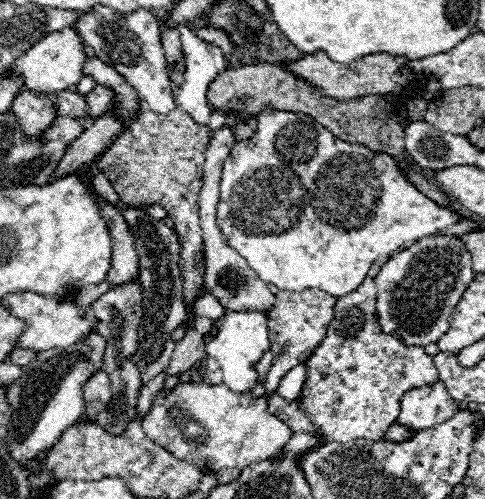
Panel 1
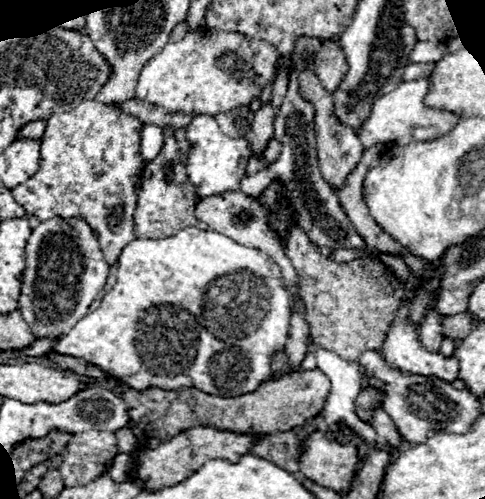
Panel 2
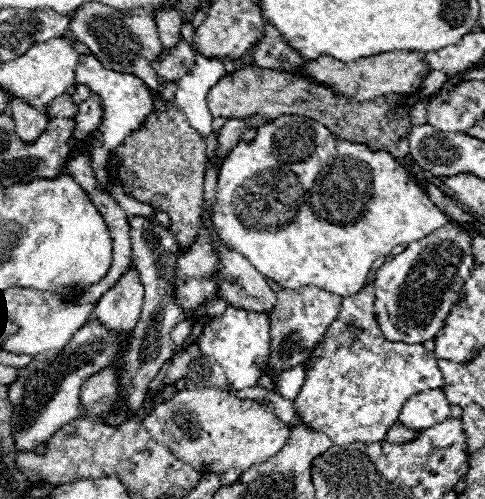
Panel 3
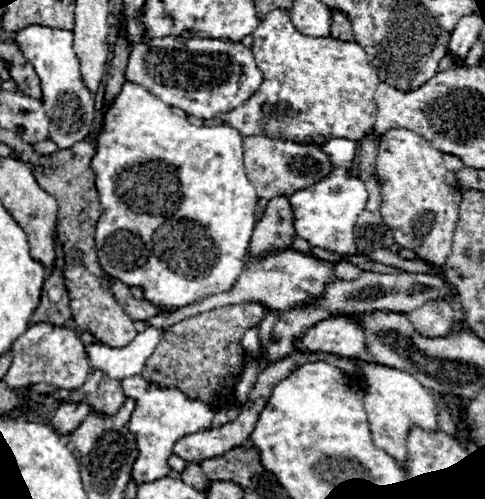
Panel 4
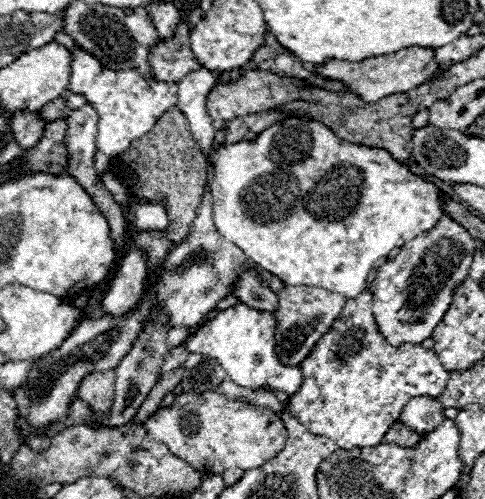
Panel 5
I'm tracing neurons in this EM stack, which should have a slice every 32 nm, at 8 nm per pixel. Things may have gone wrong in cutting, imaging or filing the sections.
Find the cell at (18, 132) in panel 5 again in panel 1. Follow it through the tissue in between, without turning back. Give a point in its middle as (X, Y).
(35, 112)

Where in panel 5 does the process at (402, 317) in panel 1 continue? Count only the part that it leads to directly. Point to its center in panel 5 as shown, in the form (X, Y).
(412, 294)

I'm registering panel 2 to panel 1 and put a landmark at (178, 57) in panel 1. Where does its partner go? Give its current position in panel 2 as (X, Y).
(368, 409)

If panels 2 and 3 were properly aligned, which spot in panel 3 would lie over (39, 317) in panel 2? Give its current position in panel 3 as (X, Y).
(457, 255)

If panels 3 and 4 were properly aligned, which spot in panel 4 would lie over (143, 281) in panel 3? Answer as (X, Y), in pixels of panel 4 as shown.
(314, 326)

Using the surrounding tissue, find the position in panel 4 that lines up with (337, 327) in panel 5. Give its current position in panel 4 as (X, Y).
(272, 131)

